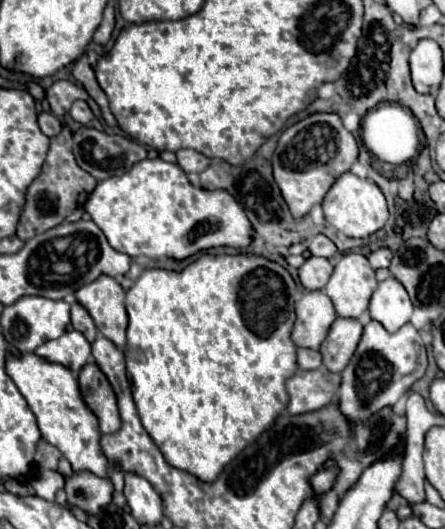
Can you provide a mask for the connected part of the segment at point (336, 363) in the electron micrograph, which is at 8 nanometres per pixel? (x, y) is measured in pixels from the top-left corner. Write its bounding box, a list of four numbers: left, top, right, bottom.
[320,317,362,373]

